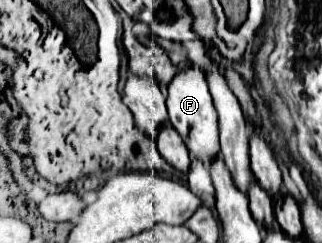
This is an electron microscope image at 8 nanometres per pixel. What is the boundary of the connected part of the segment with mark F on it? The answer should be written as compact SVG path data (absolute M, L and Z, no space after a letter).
M186 69L180 75L172 79L168 85L168 117L172 127L178 131L182 141L186 143L192 157L202 161L204 165L210 165L218 153L220 153L220 141L218 141L218 119L216 109L208 91L208 83L202 71L198 69Z

